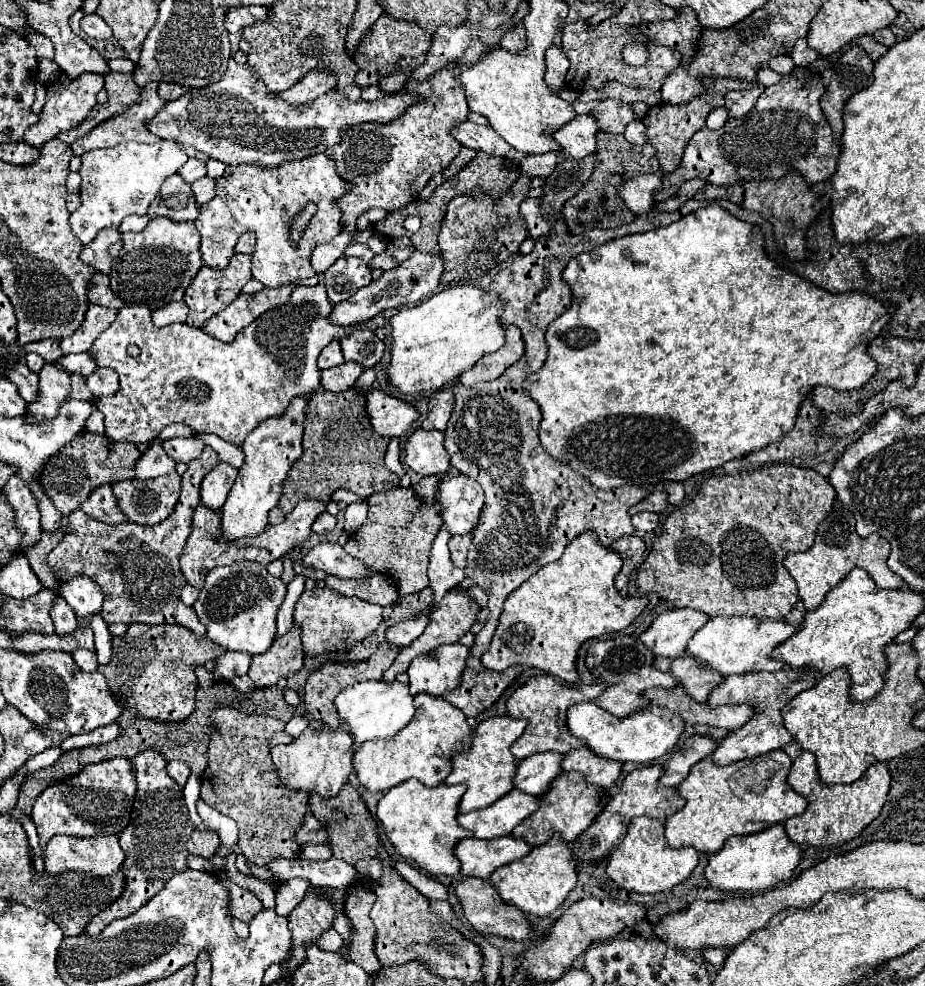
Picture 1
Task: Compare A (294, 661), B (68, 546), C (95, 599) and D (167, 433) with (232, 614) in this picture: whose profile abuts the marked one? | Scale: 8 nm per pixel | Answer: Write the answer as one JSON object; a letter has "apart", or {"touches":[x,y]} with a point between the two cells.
{"A":{"touches":[268,648]},"B":{"touches":[200,620]},"C":"apart","D":"apart"}

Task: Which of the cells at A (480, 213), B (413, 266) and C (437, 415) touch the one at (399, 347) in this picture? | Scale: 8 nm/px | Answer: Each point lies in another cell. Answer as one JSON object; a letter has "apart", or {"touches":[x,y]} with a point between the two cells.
{"A":{"touches":[460,285]},"B":{"touches":[420,301]},"C":{"touches":[440,388]}}

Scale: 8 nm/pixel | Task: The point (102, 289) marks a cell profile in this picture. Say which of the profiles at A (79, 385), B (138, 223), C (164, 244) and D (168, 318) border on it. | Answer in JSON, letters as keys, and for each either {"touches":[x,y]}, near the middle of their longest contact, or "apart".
{"A":"apart","B":"apart","C":{"touches":[114,292]},"D":"apart"}

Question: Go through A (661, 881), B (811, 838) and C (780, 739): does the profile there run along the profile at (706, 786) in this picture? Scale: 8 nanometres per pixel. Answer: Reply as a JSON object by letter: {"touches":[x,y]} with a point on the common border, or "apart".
{"A":{"touches":[680,846]},"B":{"touches":[795,792]},"C":{"touches":[743,759]}}

